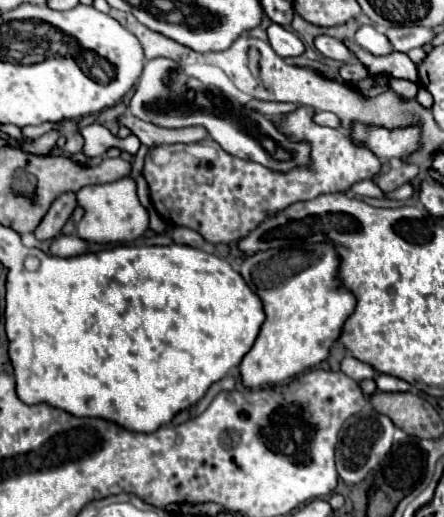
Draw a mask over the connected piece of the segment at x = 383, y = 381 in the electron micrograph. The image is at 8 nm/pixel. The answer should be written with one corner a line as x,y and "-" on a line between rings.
379,374
375,378
375,384
377,384
379,392
409,392
409,388
411,388
405,380
395,378
395,376
387,376
387,374
385,376

